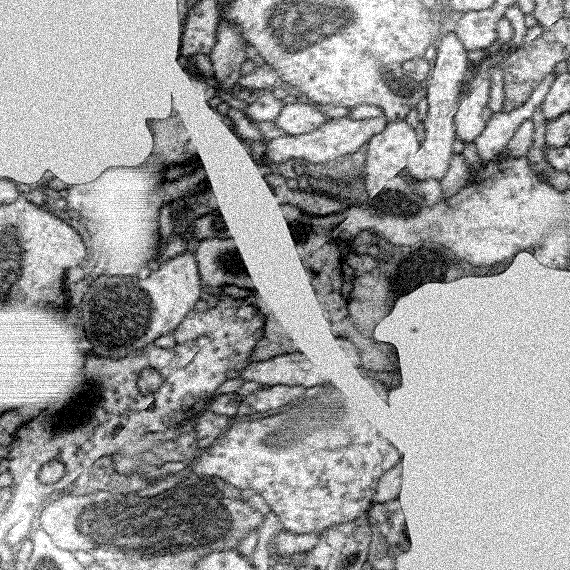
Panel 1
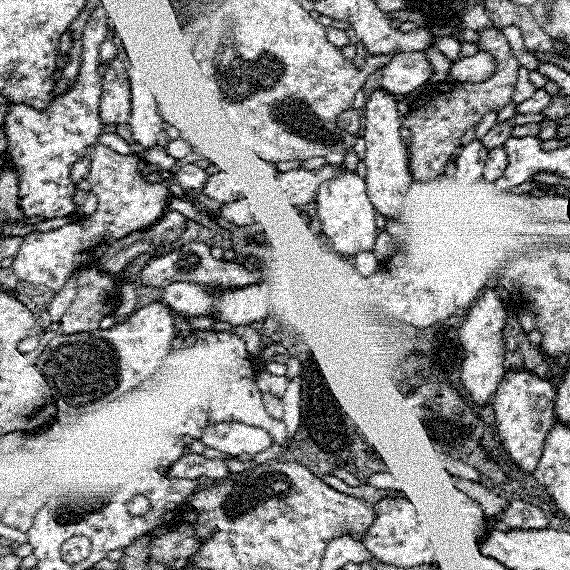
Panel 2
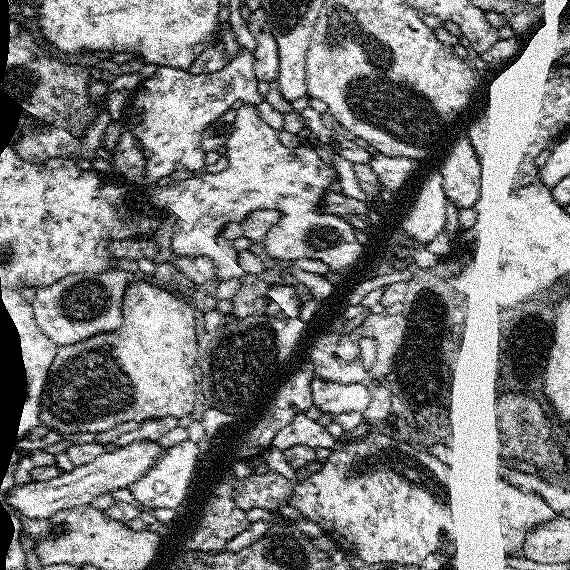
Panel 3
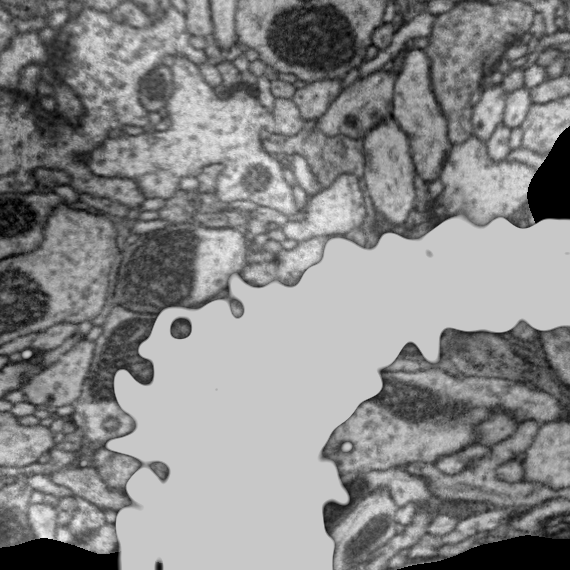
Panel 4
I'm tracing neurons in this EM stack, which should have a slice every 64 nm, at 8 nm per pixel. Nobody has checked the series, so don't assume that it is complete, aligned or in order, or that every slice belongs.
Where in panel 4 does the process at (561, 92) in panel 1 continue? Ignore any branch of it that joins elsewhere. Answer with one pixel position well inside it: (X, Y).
(490, 112)

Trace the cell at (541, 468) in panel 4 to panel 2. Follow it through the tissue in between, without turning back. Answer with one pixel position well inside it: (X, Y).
(554, 555)

